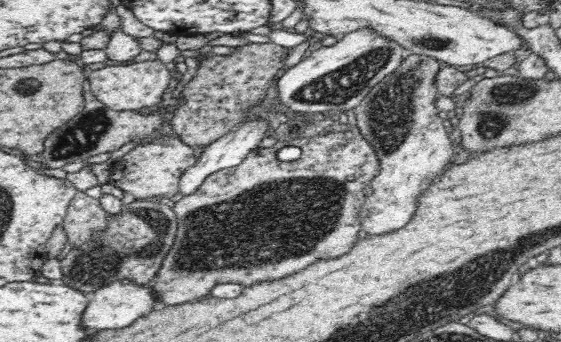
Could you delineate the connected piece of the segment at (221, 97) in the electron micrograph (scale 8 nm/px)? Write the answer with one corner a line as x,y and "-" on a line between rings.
250,43
238,47
233,55
217,55
203,59
196,75
185,87
182,95
186,102
179,102
171,127
183,143
190,147
204,147
231,131
251,109
259,103
259,97
265,95
267,87
273,85
273,77
279,75
286,57
287,48
271,43

